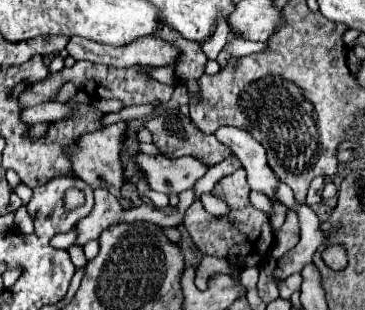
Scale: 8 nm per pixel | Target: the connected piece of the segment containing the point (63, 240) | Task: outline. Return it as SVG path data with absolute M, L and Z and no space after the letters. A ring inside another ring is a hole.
M71 229L71 231L69 231L69 233L65 233L65 235L57 235L51 243L53 243L53 247L69 249L69 247L75 243L75 239L77 239L77 229Z

